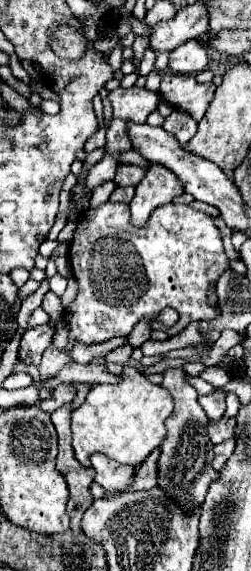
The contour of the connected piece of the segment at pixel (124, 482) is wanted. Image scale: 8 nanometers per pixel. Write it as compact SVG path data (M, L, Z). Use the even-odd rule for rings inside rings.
M93 454L91 456L91 466L95 470L95 482L99 486L103 486L107 492L115 492L115 490L125 490L131 484L131 478L135 474L133 466L115 462L111 458L107 458L105 454Z

